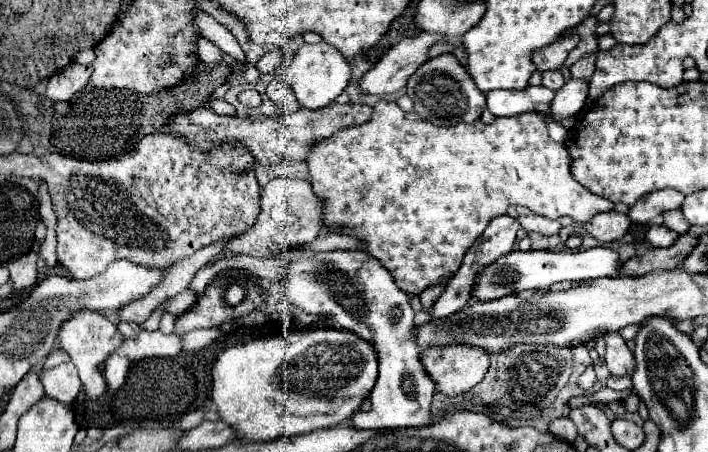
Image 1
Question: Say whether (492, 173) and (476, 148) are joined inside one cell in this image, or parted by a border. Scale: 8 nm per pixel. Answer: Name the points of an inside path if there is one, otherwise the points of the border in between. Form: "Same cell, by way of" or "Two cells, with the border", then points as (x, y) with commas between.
Same cell, by way of (484, 173)

